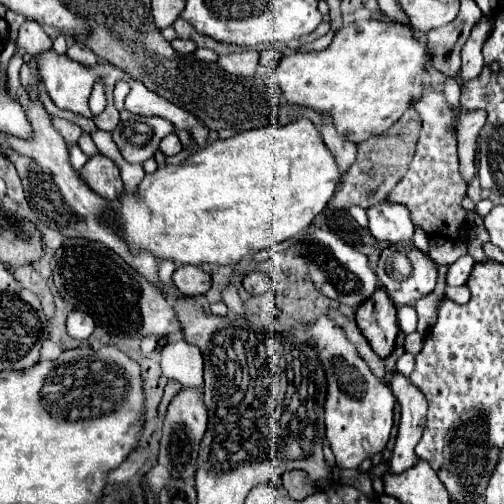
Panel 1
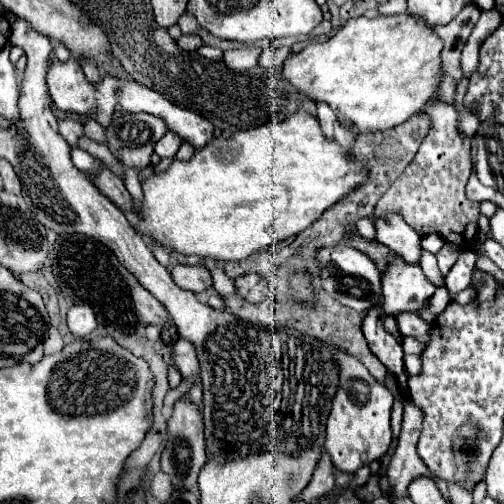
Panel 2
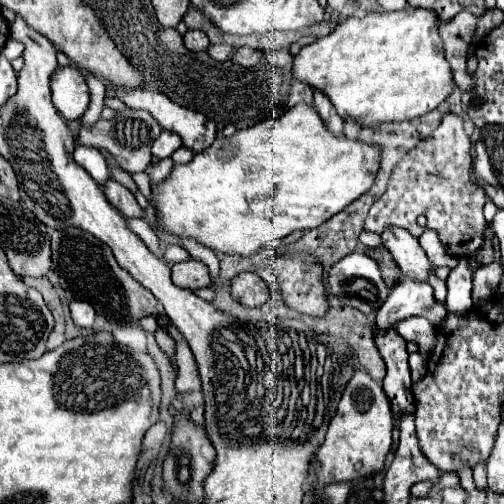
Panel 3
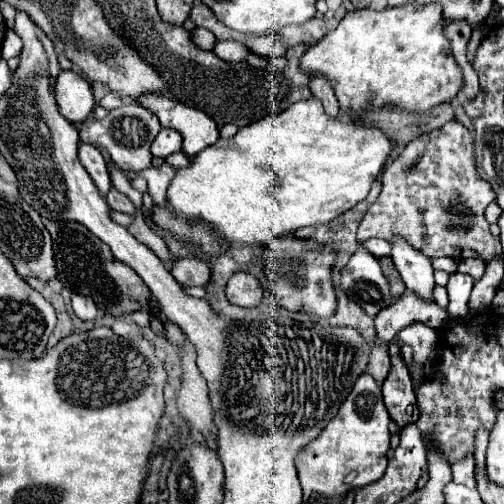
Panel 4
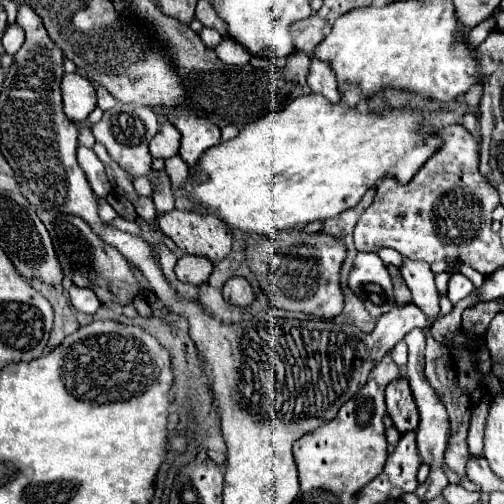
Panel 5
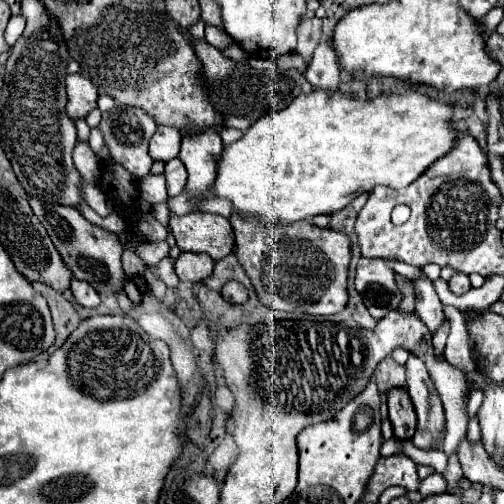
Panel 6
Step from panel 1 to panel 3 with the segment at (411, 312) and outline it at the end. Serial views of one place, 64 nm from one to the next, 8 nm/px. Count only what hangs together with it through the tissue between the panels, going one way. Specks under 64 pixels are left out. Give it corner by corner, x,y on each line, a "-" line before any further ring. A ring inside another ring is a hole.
410,318
404,320
396,326
396,332
406,340
406,342
414,342
418,346
420,356
426,360
428,352
432,350
432,346
436,344
436,328
424,320
424,318

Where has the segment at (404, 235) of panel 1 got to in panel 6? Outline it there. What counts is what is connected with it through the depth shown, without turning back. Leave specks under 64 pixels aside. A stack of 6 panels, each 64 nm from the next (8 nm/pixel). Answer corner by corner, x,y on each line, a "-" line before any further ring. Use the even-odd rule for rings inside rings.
422,274
420,280
414,282
416,290
416,312
420,312
420,320
426,324
428,332
434,336
436,330
446,322
444,316
444,306
432,286
432,282

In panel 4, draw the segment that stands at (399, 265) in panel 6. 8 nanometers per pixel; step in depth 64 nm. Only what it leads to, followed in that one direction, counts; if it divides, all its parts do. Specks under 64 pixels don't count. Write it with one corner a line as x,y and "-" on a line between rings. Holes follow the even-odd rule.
370,238
364,242
364,248
370,250
372,254
376,254
378,258
390,256
390,244
386,240
378,240
378,238

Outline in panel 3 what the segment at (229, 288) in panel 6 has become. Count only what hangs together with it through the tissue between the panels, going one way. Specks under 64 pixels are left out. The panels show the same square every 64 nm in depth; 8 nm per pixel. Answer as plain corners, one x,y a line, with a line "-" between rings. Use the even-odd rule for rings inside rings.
252,272
236,274
230,280
230,294
236,302
250,308
262,306
270,298
270,290
266,282
258,274
252,274

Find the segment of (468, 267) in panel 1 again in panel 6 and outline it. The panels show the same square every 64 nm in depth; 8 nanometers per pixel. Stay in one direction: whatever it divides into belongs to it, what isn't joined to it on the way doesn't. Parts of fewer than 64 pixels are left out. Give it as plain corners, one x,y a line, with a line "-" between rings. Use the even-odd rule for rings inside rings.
454,274
450,280
448,280
448,286
450,286
450,290
454,292
454,294
466,294
472,286
470,286
470,280
468,280
468,276
466,274

